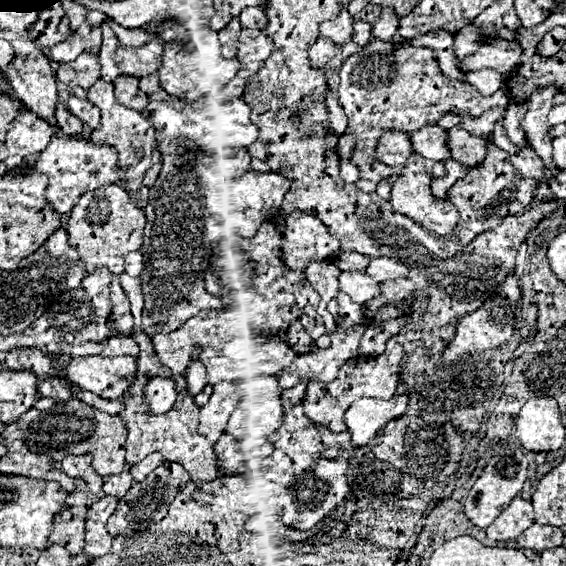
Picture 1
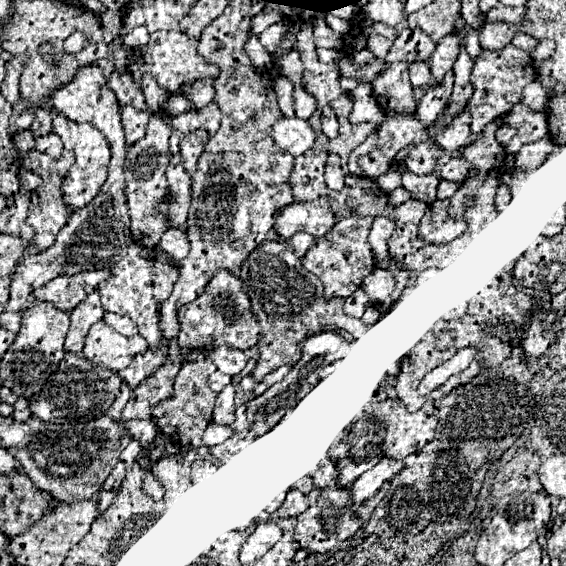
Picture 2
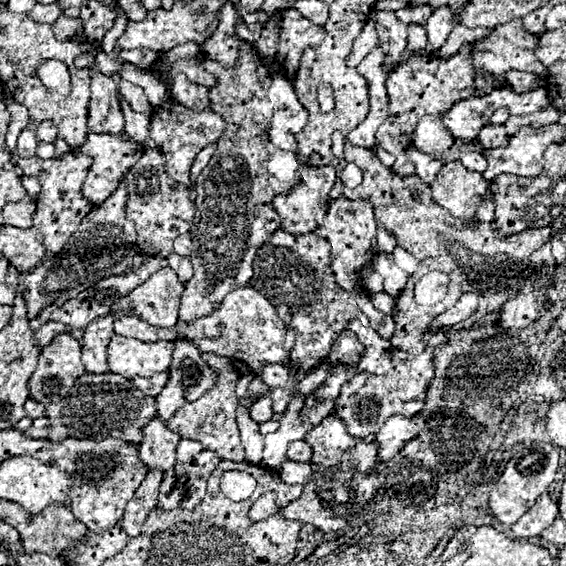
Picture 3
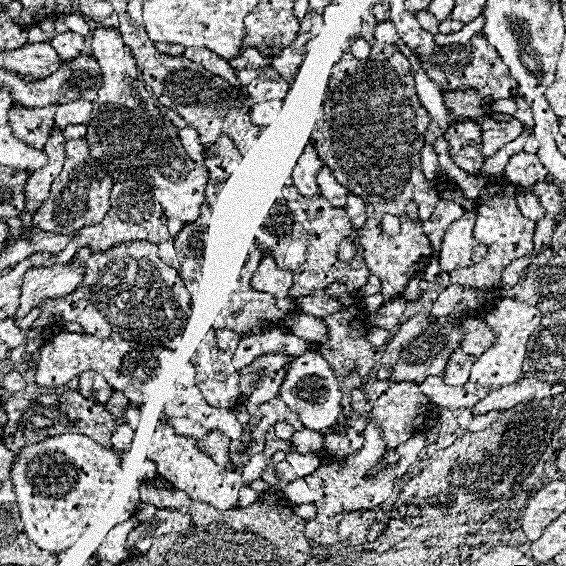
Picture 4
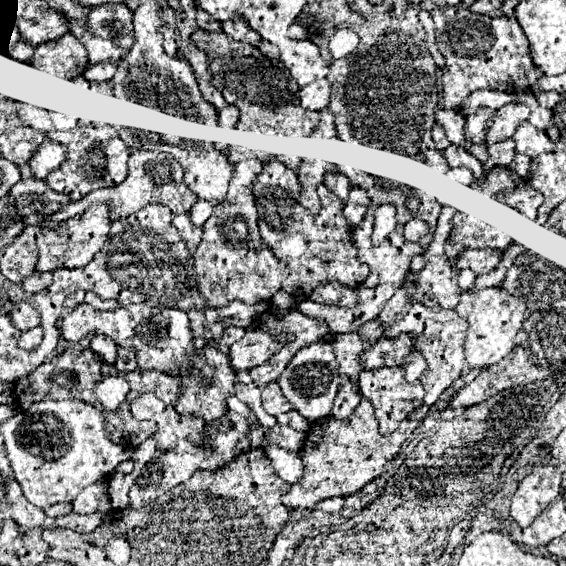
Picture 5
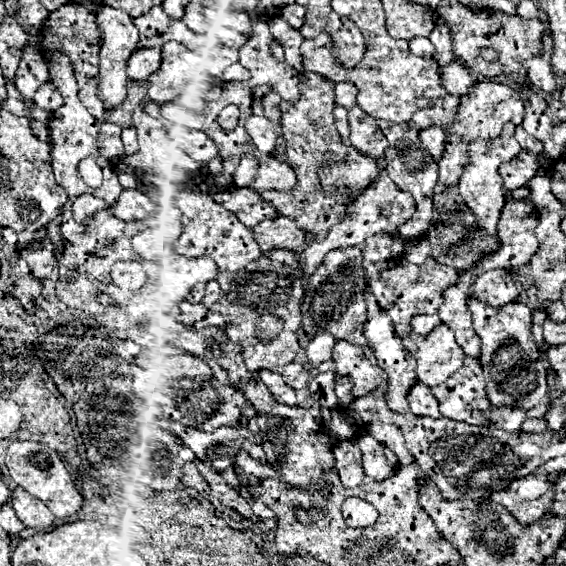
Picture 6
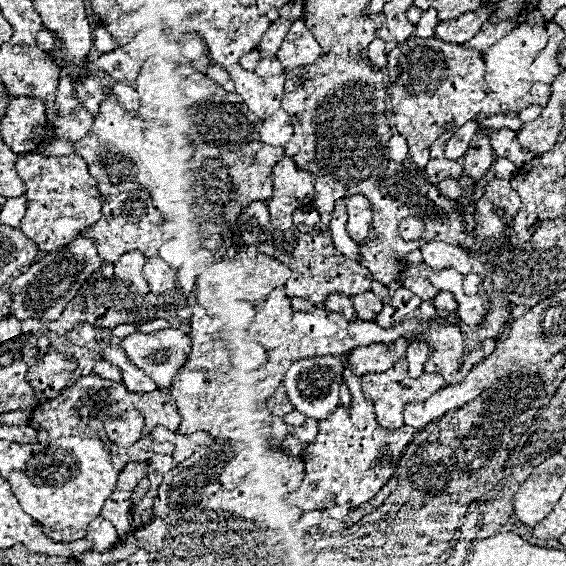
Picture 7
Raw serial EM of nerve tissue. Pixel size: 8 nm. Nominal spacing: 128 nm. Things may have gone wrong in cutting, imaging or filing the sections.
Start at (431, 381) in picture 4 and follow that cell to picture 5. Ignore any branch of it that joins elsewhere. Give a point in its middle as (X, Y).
(415, 364)

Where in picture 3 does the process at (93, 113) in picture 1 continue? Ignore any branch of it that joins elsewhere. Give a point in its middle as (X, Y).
(135, 95)

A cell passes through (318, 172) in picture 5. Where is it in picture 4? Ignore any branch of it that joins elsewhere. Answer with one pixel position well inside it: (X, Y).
(305, 172)

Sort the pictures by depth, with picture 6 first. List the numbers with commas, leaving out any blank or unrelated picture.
6, 2, 3, 1, 7, 5, 4

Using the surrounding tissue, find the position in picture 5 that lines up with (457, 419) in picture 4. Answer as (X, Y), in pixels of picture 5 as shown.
(450, 408)

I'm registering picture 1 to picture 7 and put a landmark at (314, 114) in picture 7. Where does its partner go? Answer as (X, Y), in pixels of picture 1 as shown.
(276, 116)

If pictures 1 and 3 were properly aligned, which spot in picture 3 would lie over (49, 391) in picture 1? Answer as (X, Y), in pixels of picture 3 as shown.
(90, 372)

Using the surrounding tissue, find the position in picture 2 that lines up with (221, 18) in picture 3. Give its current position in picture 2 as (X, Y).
(216, 7)

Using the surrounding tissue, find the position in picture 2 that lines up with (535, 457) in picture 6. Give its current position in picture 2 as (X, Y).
(6, 444)

